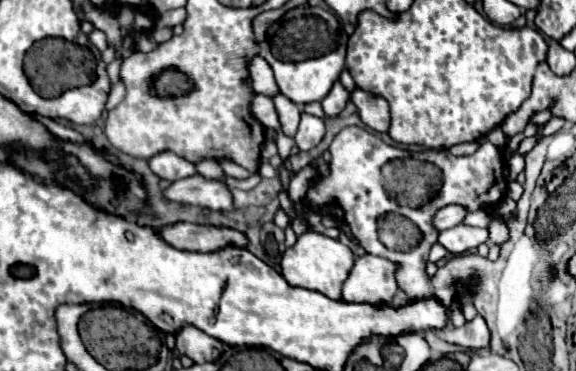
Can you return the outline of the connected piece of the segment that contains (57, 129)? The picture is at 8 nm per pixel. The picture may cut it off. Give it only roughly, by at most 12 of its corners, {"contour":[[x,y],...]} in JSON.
{"contour":[[30,114],[54,136],[62,140],[86,140],[72,128],[58,124],[52,118]]}

